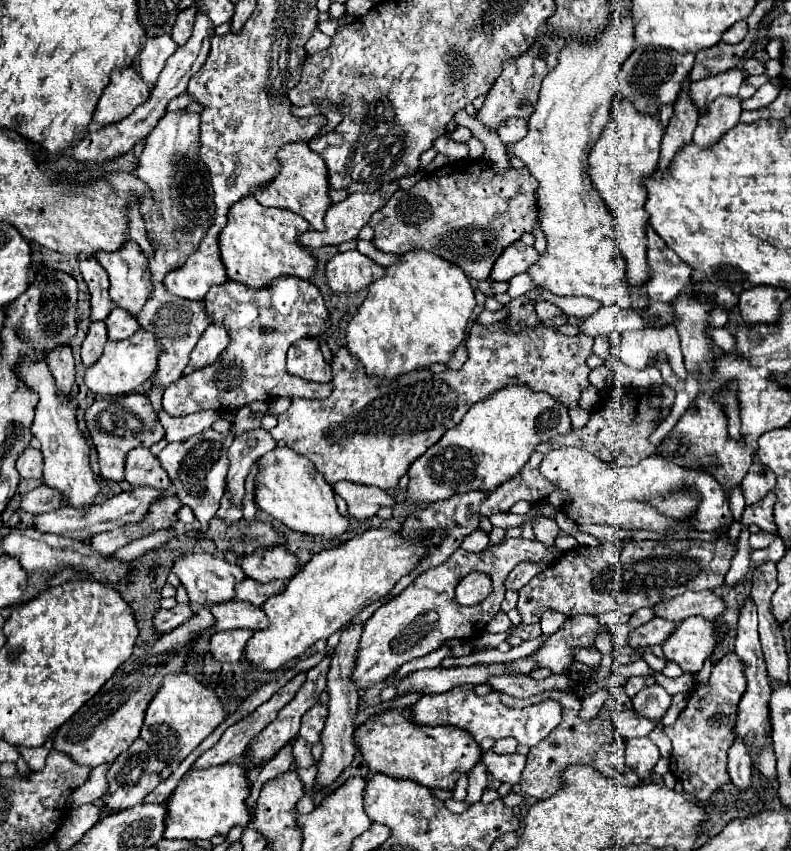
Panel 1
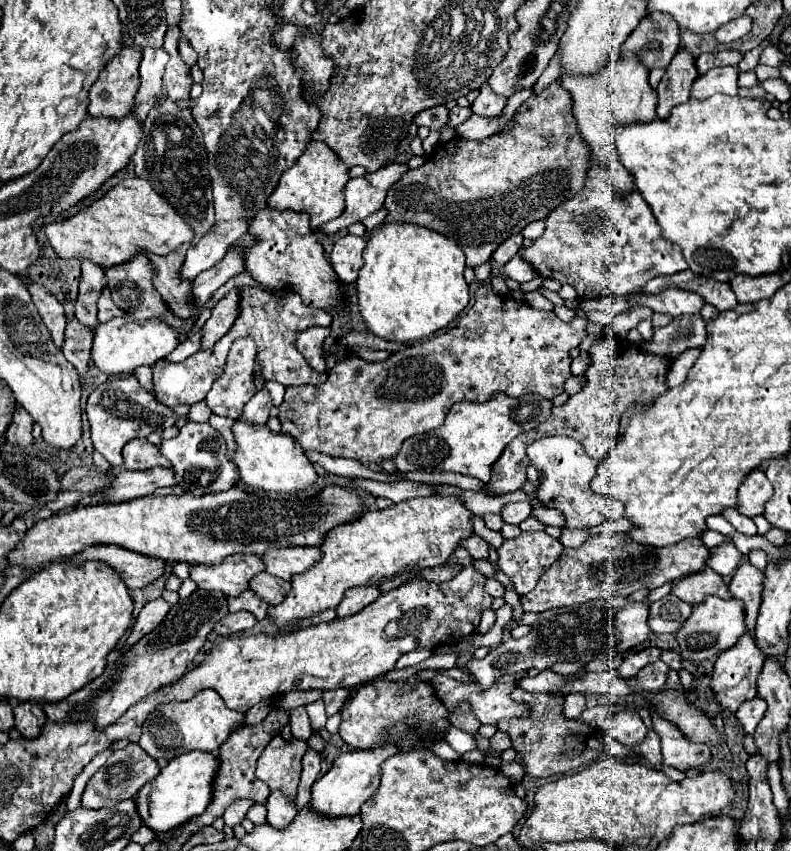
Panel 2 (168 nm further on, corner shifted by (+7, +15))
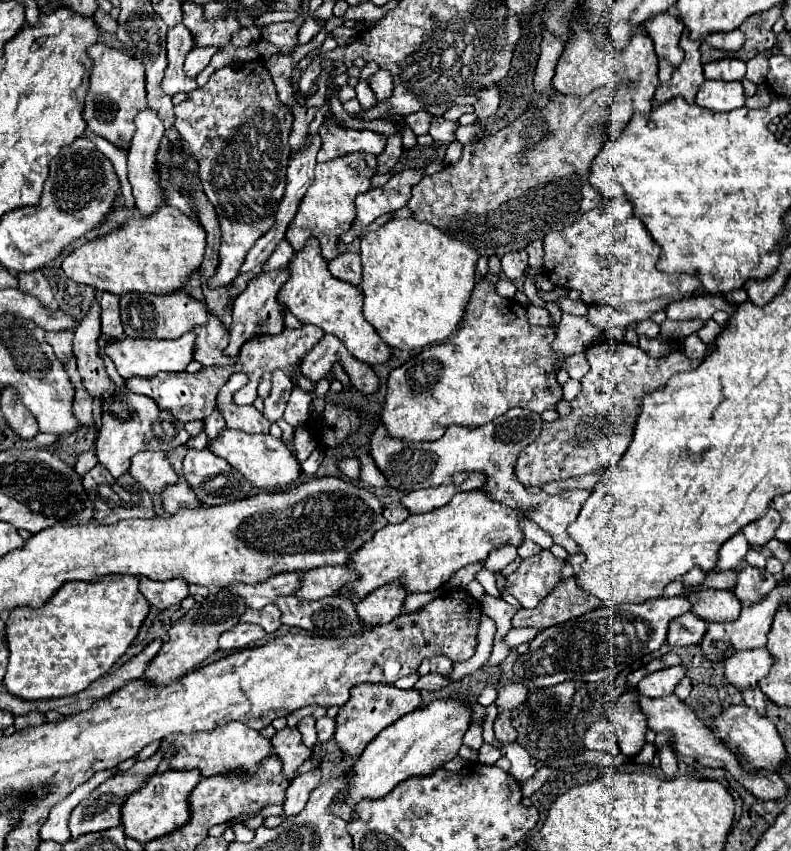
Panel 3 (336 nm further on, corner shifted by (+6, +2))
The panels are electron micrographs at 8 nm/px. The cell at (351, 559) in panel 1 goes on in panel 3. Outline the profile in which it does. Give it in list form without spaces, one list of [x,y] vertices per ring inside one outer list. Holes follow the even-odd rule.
[[[482,490],[460,492],[442,508],[424,514],[410,514],[404,522],[386,524],[378,530],[346,564],[356,570],[356,582],[344,586],[336,596],[358,602],[388,582],[400,582],[408,592],[434,592],[438,586],[446,584],[456,570],[486,560],[492,550],[504,544],[520,546],[524,540],[518,526],[520,518],[524,518],[524,512],[490,500]]]

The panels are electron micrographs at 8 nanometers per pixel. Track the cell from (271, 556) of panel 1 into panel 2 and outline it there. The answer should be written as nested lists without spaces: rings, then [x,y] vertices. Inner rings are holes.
[[[291,547],[291,549],[271,549],[263,555],[267,561],[267,573],[291,581],[293,575],[305,573],[321,559],[319,547]]]

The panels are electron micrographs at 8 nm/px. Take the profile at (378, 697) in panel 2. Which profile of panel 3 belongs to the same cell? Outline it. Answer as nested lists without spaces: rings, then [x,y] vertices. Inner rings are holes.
[[[358,684],[350,692],[350,700],[340,708],[336,716],[336,734],[334,740],[340,746],[340,750],[354,760],[362,754],[366,744],[386,728],[386,724],[394,724],[398,718],[404,714],[414,712],[420,708],[420,692],[410,688],[410,690],[400,690],[396,686],[386,686],[386,684]]]

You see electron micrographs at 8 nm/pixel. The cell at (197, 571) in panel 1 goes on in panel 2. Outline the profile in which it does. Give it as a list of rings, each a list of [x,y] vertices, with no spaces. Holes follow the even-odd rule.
[[[231,555],[219,565],[193,565],[191,579],[199,585],[199,589],[223,591],[231,597],[237,597],[247,591],[251,579],[263,571],[265,563],[261,557]]]

